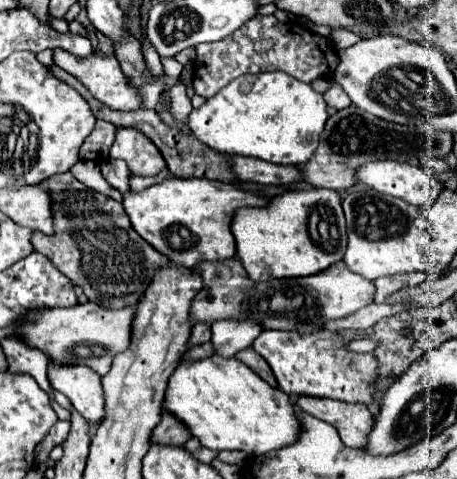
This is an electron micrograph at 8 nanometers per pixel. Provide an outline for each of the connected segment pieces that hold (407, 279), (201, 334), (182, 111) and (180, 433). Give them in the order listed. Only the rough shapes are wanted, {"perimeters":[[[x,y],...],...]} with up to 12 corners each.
{"perimeters":[[[427,274],[377,278],[375,302],[383,304],[403,286],[425,282]],[[197,324],[191,330],[187,346],[209,342],[209,328]],[[181,80],[169,90],[173,116],[187,118],[193,106]],[[171,412],[155,426],[151,442],[181,446],[191,432]]]}

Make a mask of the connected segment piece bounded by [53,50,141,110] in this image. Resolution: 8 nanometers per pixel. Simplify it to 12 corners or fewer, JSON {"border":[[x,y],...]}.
{"border":[[115,56],[53,60],[111,110],[137,110],[141,98]]}

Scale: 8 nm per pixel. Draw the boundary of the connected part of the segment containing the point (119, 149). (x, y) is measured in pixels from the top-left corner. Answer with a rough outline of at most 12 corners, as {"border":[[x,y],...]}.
{"border":[[119,128],[109,156],[135,176],[167,168],[157,146],[133,128]]}

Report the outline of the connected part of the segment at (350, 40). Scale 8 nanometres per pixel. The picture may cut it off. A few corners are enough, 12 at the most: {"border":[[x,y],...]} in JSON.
{"border":[[333,30],[329,40],[335,50],[353,46],[359,36],[349,30]]}

